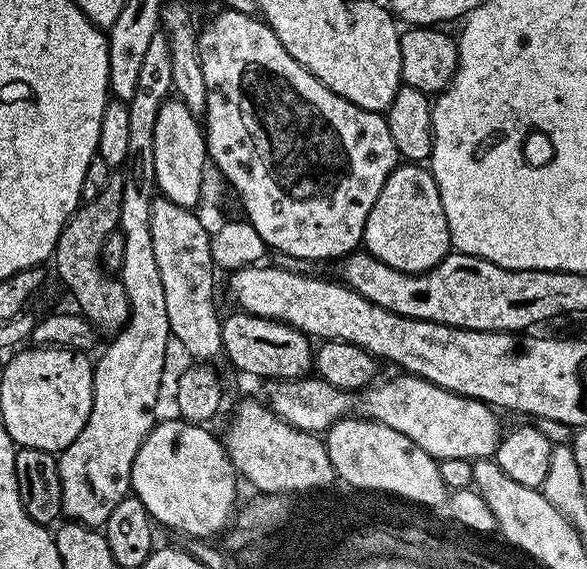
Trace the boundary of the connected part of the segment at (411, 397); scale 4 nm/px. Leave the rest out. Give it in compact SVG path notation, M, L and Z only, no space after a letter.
M406 372L388 382L372 385L358 392L339 390L318 376L277 378L262 383L262 401L285 424L307 434L322 435L339 418L354 416L380 422L401 436L409 436L412 446L424 450L436 460L444 458L491 458L499 446L500 415L485 402L462 398L416 374Z

